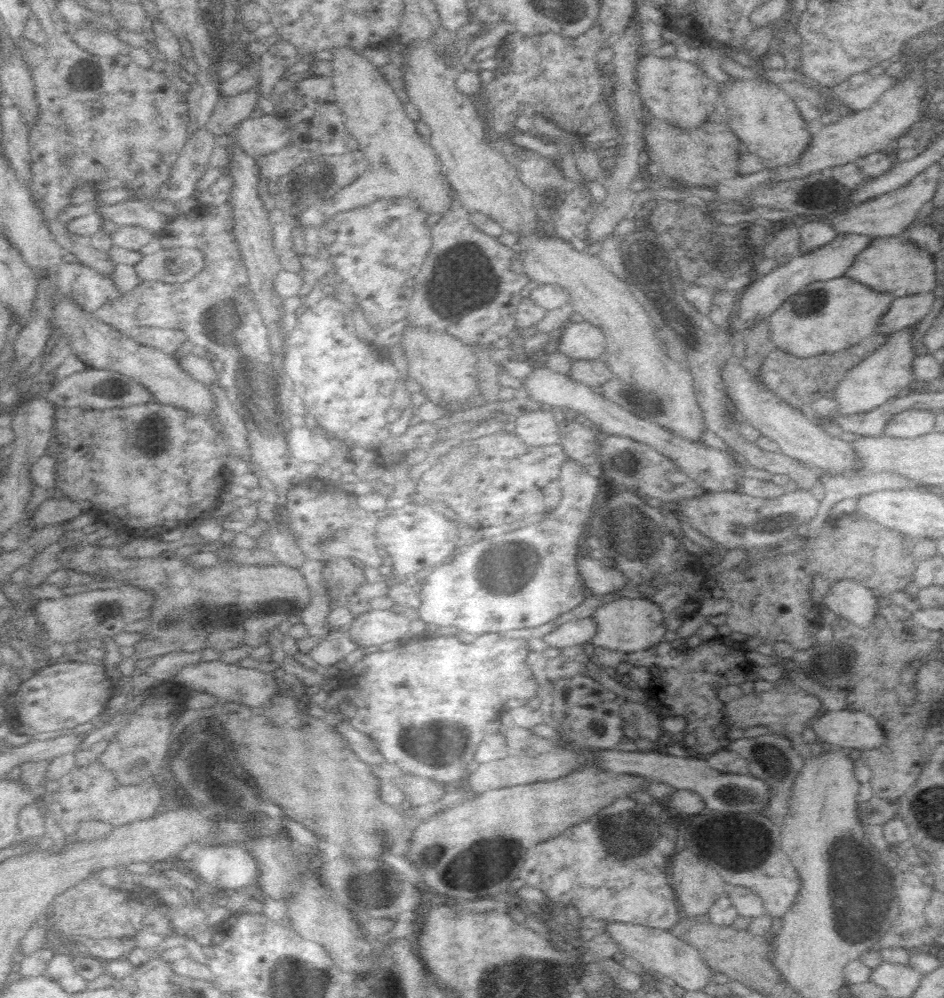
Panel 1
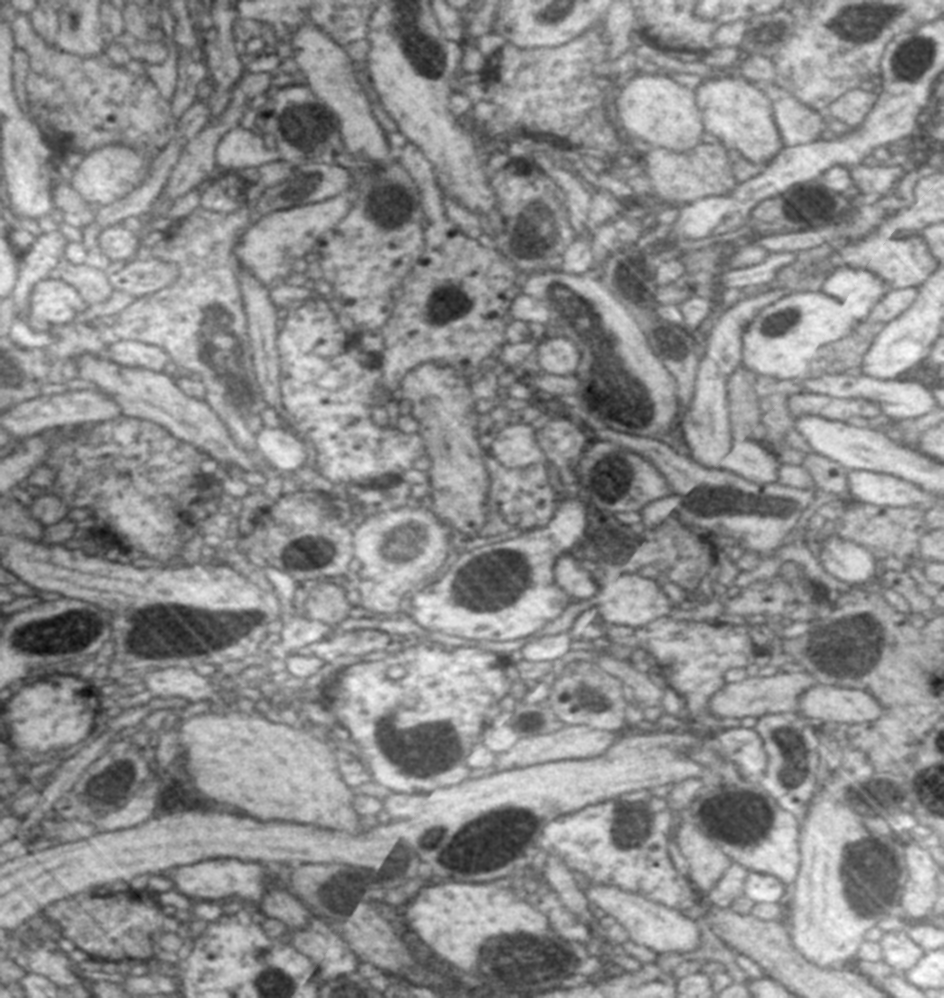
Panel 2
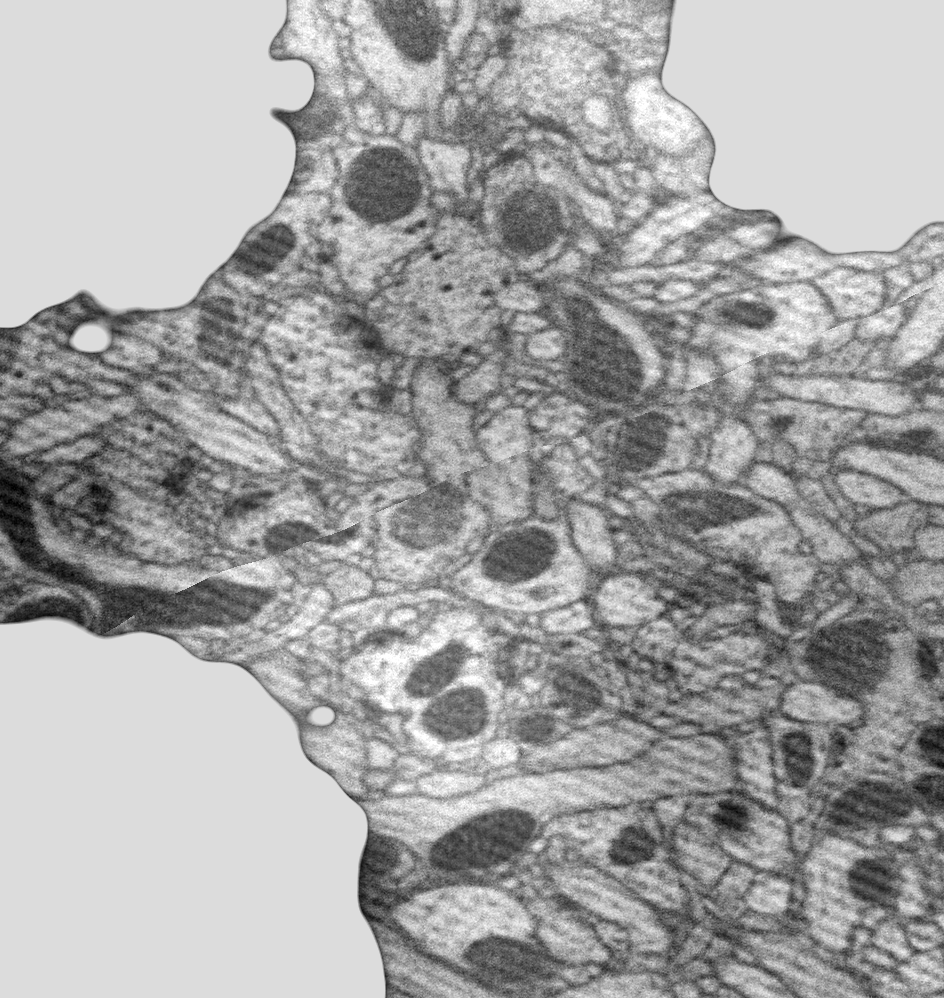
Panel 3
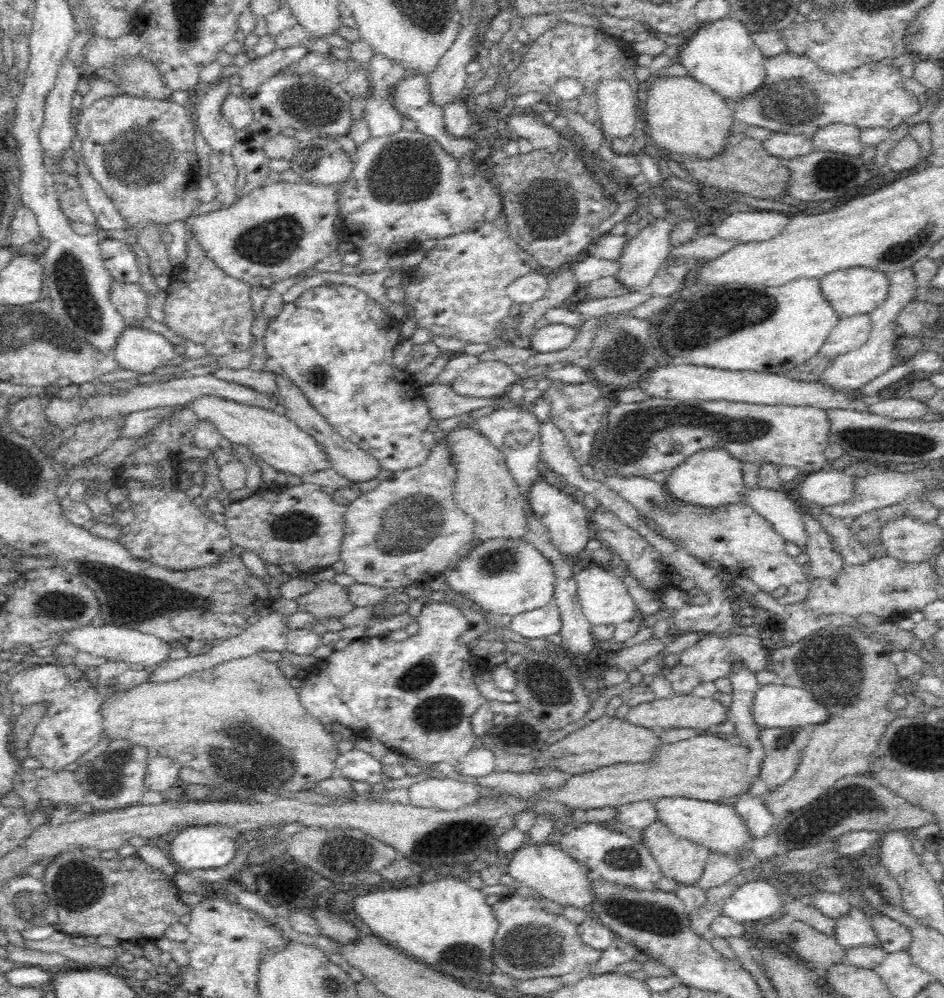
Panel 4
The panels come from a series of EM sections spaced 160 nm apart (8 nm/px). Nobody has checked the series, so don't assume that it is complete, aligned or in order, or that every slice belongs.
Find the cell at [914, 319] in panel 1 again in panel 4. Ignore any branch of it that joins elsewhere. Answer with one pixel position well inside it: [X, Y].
[850, 334]

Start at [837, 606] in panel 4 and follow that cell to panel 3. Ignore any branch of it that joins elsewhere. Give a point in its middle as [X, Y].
[921, 581]

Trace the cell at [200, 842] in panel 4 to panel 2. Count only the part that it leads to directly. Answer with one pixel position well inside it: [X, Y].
[211, 881]

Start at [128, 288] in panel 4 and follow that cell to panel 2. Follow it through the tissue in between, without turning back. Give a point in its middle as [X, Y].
[95, 286]

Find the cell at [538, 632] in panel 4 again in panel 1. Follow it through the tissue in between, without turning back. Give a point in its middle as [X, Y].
[580, 632]

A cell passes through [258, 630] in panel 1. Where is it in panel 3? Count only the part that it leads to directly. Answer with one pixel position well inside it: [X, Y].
[227, 594]

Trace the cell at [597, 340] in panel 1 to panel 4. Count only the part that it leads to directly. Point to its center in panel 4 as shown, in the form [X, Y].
[554, 338]

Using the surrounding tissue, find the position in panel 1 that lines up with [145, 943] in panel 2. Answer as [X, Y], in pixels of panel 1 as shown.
[158, 927]

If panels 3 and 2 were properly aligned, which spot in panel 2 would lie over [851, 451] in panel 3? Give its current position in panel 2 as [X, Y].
[847, 442]

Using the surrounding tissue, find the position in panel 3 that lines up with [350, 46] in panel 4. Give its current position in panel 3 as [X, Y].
[333, 53]

